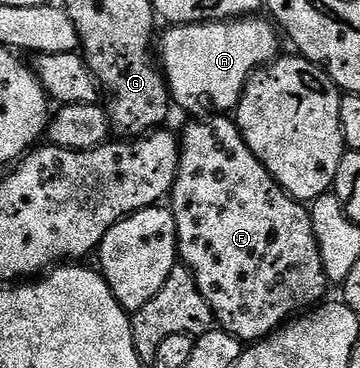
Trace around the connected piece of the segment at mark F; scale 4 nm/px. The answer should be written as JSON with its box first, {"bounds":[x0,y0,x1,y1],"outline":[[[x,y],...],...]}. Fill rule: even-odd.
{"bounds":[170,114,330,342],"outline":[[[208,114],[203,118],[193,119],[191,122],[193,124],[185,126],[184,136],[182,132],[178,140],[180,169],[170,193],[170,207],[176,227],[178,260],[183,267],[192,271],[194,282],[198,286],[202,298],[206,298],[215,323],[241,342],[259,342],[271,336],[277,328],[293,319],[297,314],[319,305],[327,297],[324,295],[330,291],[330,285],[322,266],[322,256],[318,250],[318,242],[314,238],[314,226],[310,222],[308,208],[301,201],[286,194],[286,190],[282,190],[282,186],[278,186],[278,182],[274,182],[274,178],[268,173],[266,166],[262,166],[262,162],[258,162],[258,158],[254,158],[250,146],[246,146],[246,142],[242,138],[235,119],[224,114]]]}

